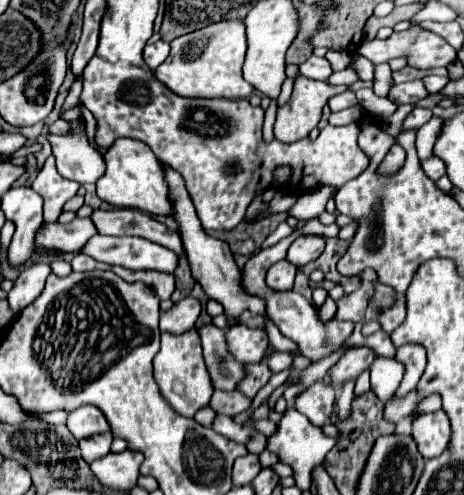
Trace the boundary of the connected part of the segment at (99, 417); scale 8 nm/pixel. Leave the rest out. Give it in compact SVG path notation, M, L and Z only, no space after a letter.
M82 405L76 411L68 413L66 425L68 425L70 433L76 439L84 439L84 437L92 437L92 435L98 435L98 433L106 433L110 429L108 421L104 419L104 413L98 407L92 407L92 405Z

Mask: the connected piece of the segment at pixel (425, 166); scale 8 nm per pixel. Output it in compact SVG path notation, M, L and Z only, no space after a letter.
M428 157L428 159L420 161L420 165L422 165L422 171L424 171L428 177L434 177L434 181L440 179L440 177L446 173L446 165L444 165L438 157Z

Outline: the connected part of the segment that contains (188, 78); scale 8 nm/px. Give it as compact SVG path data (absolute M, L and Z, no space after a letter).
M236 19L210 23L208 27L178 37L170 45L172 45L170 57L156 69L156 79L160 79L168 89L184 97L224 97L224 99L242 99L254 93L254 87L242 77L242 63L246 55L244 21Z

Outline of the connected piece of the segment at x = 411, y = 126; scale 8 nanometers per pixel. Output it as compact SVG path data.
M416 107L402 123L402 131L416 131L420 129L428 119L432 117L432 111L430 109L424 109L424 107Z

